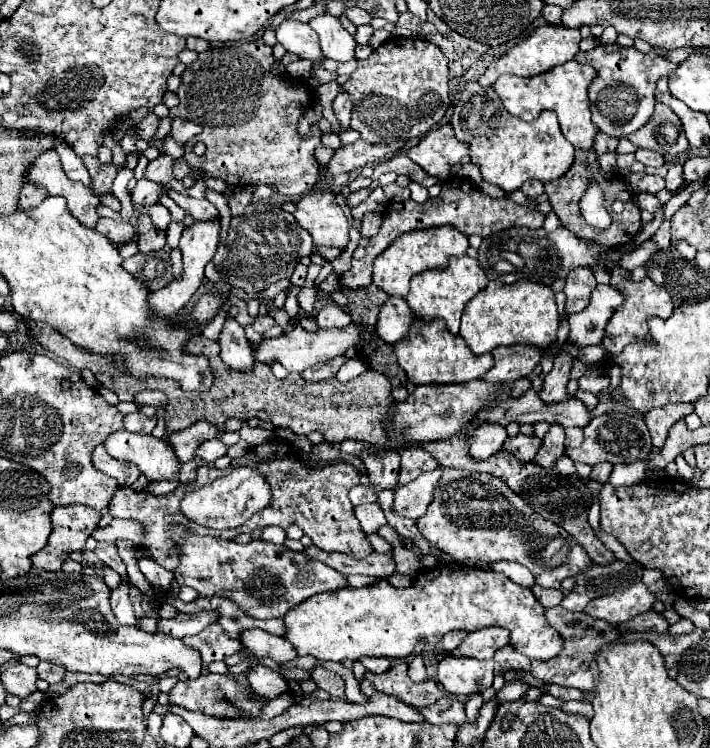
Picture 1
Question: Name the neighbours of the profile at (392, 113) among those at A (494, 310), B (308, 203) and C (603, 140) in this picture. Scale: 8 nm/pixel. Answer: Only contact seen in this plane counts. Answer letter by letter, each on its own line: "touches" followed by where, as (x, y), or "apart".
A: apart
B: apart
C: apart

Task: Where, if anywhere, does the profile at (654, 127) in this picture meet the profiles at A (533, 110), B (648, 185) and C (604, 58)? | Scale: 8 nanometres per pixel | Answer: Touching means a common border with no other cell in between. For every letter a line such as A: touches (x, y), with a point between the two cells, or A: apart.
A: apart
B: apart
C: touches (645, 123)

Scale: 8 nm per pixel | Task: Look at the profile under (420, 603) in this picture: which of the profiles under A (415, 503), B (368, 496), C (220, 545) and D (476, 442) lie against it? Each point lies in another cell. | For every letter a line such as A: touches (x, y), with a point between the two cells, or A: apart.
A: apart
B: apart
C: touches (310, 596)
D: apart

